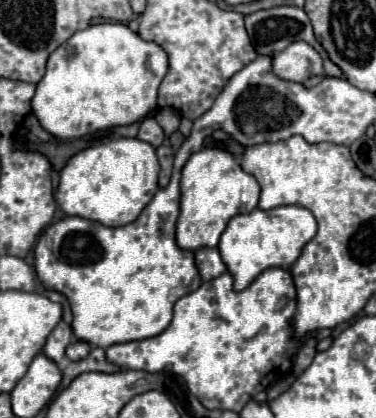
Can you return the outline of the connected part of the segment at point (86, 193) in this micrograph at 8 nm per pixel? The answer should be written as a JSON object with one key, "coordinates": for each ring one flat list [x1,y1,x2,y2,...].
{"coordinates":[[112,139,70,157,60,171,54,199,66,215,98,221,106,227,122,227,132,223,158,191,158,169,158,157,150,143]]}

